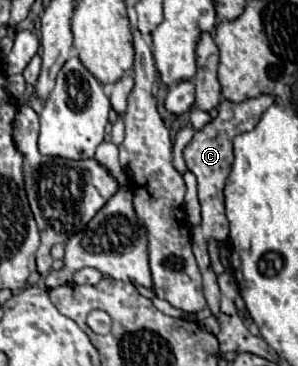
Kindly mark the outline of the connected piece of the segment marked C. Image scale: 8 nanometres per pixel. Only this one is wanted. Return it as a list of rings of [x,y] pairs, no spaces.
[[[262,95],[260,99],[248,99],[244,103],[232,103],[232,101],[224,99],[220,103],[220,107],[218,107],[218,117],[212,123],[208,123],[204,129],[196,131],[194,139],[184,149],[186,165],[188,165],[188,169],[198,179],[198,199],[200,199],[200,205],[202,205],[202,225],[194,227],[192,249],[194,249],[196,261],[198,261],[202,277],[204,277],[204,297],[206,297],[208,307],[210,307],[214,317],[220,315],[220,289],[218,289],[218,283],[216,283],[216,273],[210,269],[210,259],[208,259],[206,243],[208,243],[208,239],[215,239],[218,242],[224,242],[228,239],[229,223],[226,215],[224,215],[224,195],[222,195],[222,189],[224,189],[226,177],[228,177],[232,161],[234,161],[232,139],[236,135],[240,135],[240,133],[252,131],[258,125],[262,113],[272,103],[274,103],[272,95]]]

